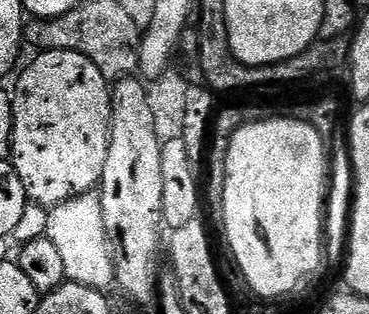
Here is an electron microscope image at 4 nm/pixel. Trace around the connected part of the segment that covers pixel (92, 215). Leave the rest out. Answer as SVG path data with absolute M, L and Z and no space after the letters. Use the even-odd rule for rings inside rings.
M98 193L79 194L59 206L50 207L45 237L53 242L64 265L66 281L76 282L94 290L106 291L115 281L115 269L107 244L105 220L101 220L101 200Z

